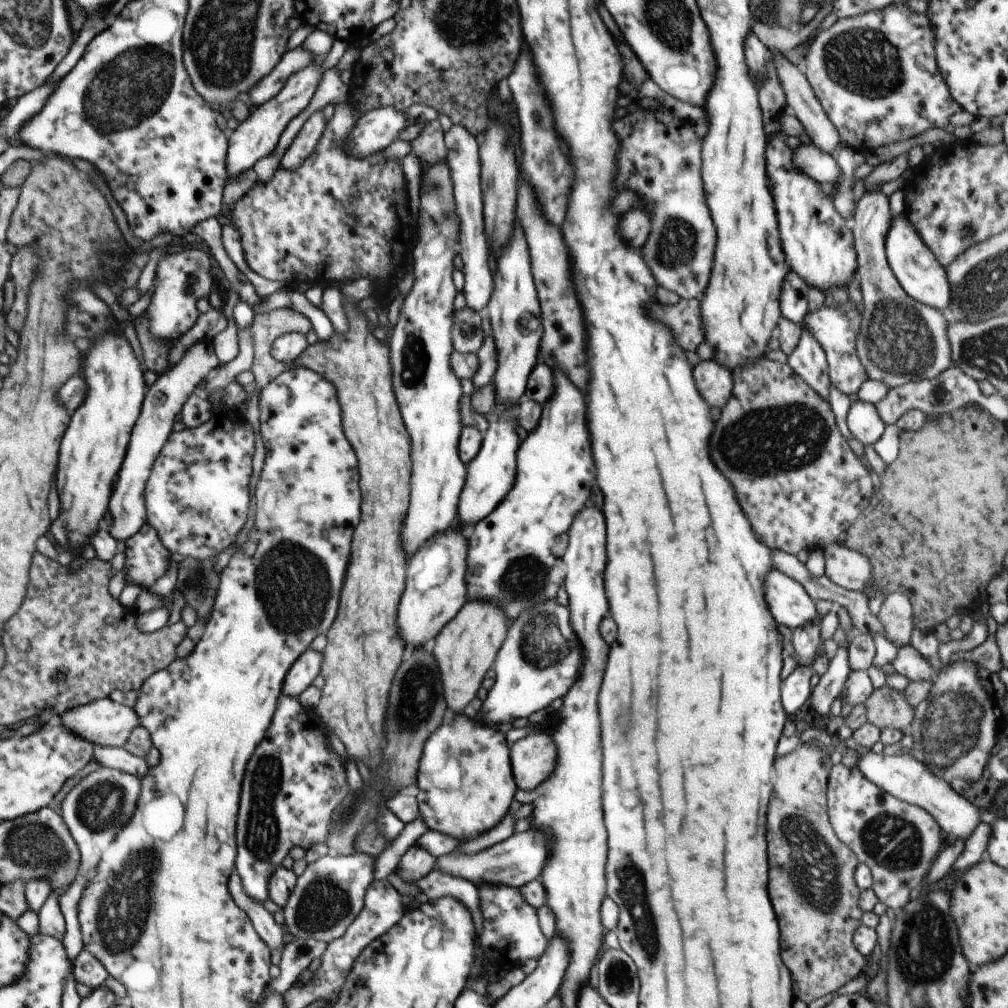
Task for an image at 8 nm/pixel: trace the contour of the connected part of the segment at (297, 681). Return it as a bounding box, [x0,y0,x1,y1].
[281,648,322,697]

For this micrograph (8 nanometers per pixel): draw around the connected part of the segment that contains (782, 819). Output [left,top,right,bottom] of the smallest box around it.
[766,742,867,1005]

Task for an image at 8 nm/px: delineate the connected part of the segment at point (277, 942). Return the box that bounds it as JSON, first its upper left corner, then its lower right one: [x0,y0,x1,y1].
[227,872,287,951]

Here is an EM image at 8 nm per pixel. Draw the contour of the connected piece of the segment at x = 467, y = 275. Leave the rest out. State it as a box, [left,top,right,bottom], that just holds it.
[445,125,494,313]

